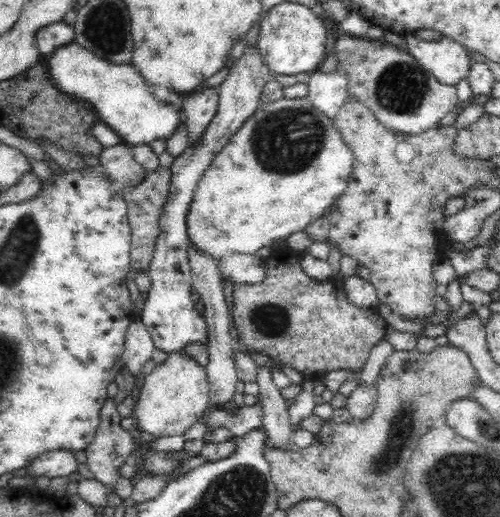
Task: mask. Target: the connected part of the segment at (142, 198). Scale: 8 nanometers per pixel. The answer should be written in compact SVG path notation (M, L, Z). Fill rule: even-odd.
M159 166L157 170L149 172L139 186L119 186L119 194L127 202L127 214L131 224L131 268L133 270L147 270L151 266L155 242L159 236L159 218L163 206L167 204L171 190L171 170Z

